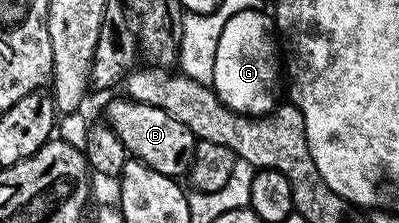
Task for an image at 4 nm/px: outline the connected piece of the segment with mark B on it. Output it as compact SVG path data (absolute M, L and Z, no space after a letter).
M128 97L113 99L103 115L104 122L123 141L125 150L130 156L151 165L159 173L174 177L188 176L191 165L195 161L195 149L198 139L193 136L187 125L175 121L171 113L163 113L163 109L155 109L155 105L143 105Z

